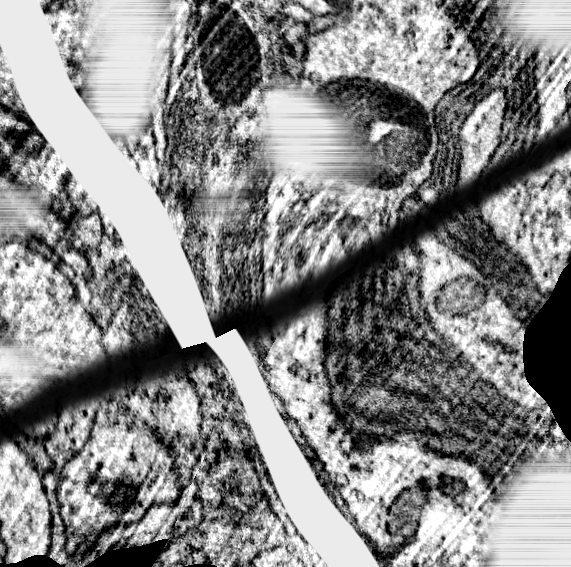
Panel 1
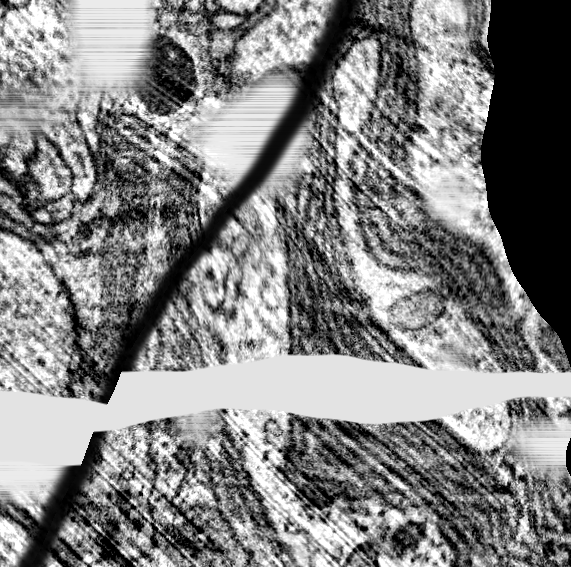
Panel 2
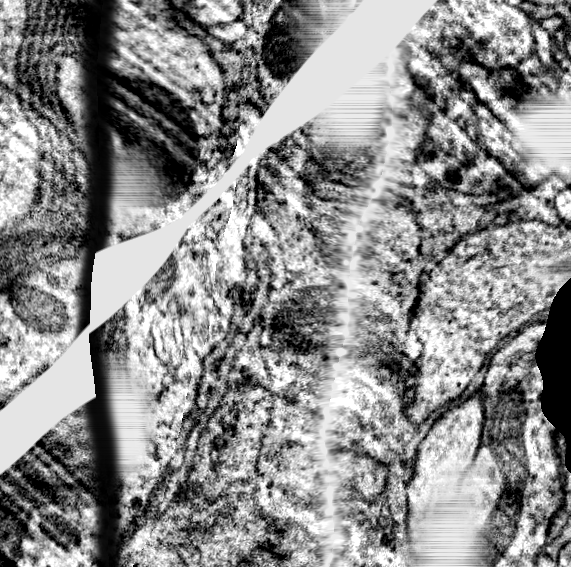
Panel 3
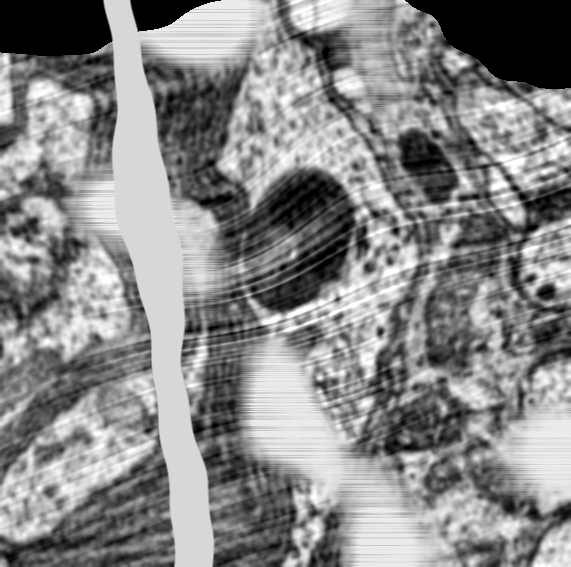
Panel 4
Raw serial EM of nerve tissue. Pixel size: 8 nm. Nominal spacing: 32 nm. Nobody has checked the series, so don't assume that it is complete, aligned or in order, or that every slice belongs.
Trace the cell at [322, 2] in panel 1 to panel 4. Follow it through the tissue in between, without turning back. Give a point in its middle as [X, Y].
[351, 83]

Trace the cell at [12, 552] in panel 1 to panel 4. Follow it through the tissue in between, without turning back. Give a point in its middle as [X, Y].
[562, 556]

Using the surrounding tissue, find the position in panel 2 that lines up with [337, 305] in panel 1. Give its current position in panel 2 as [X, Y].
[304, 330]

